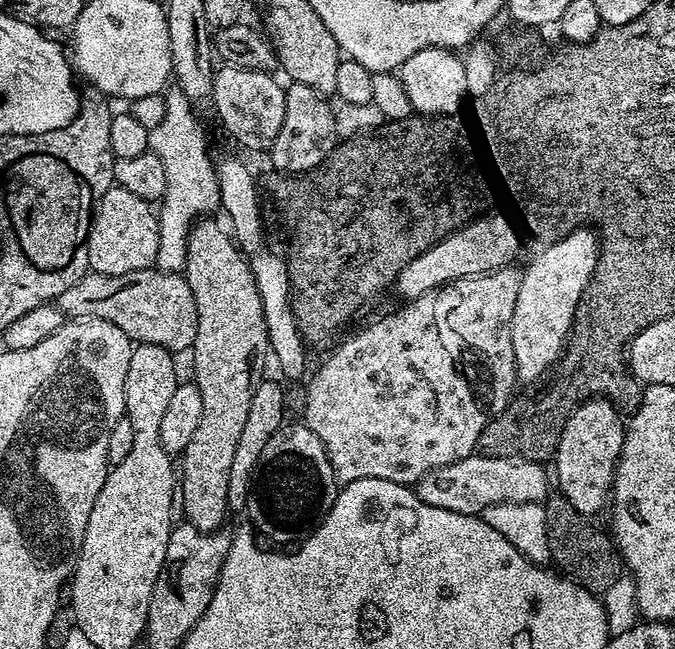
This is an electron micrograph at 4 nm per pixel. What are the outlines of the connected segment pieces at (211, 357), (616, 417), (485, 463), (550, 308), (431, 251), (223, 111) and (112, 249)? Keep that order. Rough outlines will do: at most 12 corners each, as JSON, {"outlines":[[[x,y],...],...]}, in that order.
{"outlines":[[[201,218],[182,273],[198,306],[202,419],[178,460],[183,519],[230,509],[234,446],[268,331],[248,258]],[[582,400],[556,437],[554,480],[576,515],[610,504],[626,420]],[[473,454],[431,468],[426,506],[480,516],[498,502],[541,503],[543,463]],[[591,227],[523,269],[516,379],[557,367],[600,257]],[[504,216],[469,220],[400,272],[415,298],[509,267],[520,236]],[[220,66],[210,104],[244,148],[271,149],[284,93],[275,75]],[[108,186],[88,231],[88,267],[155,265],[157,209]]]}

